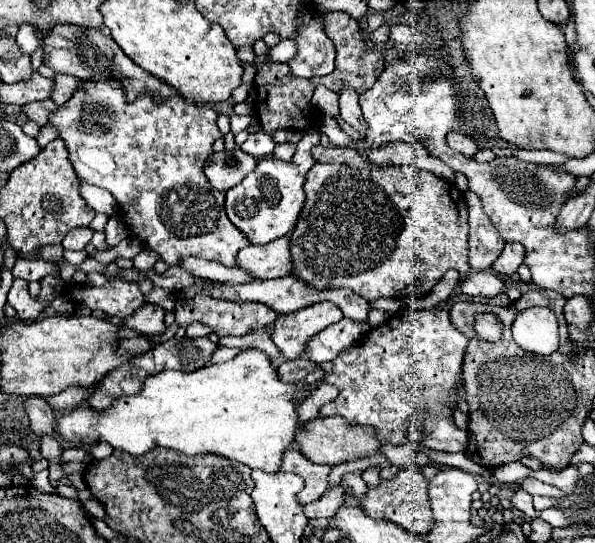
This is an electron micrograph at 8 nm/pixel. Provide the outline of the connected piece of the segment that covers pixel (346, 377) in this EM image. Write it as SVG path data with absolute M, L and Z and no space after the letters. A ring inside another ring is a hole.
M500 293L493 298L469 297L466 295L455 296L440 303L432 309L411 310L404 309L393 315L380 327L370 329L366 333L366 339L358 341L356 345L344 349L336 359L328 361L328 365L318 365L324 369L324 383L330 383L338 387L338 397L330 403L324 403L320 407L320 417L330 417L330 415L340 415L352 425L368 425L380 433L380 441L390 443L390 445L404 445L410 443L410 423L412 429L422 429L422 447L426 449L436 449L436 451L446 451L446 453L462 453L468 447L468 433L460 431L454 421L452 421L452 409L456 407L456 401L450 403L456 383L460 383L460 373L462 373L462 359L466 351L466 337L460 335L460 331L452 325L450 321L450 307L457 301L473 301L488 303L500 307L508 306L511 302L506 293ZM424 411L424 419L418 421L418 415Z

